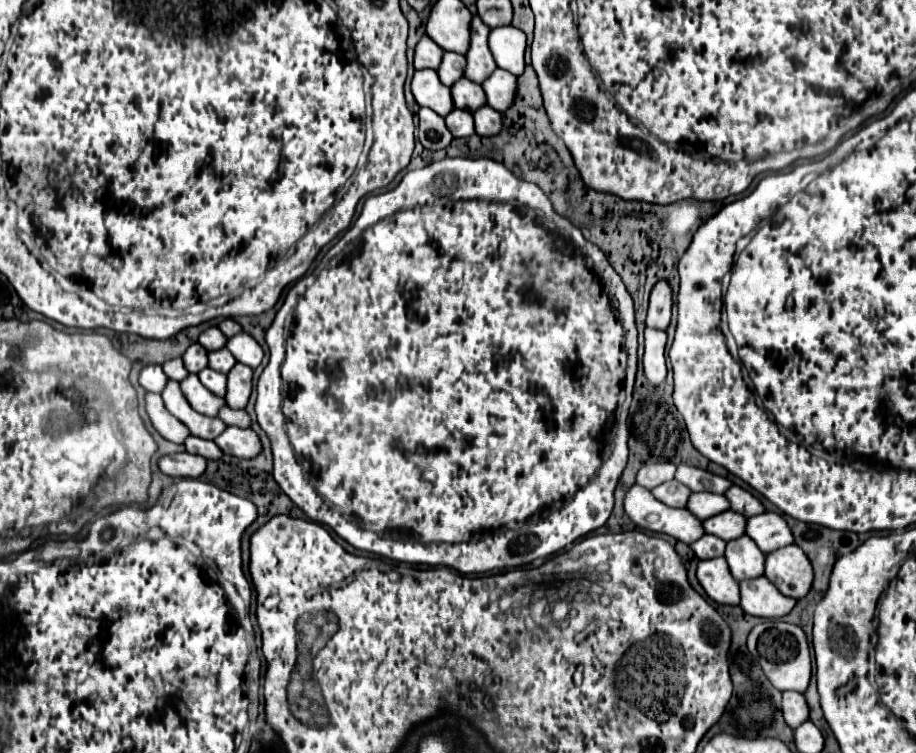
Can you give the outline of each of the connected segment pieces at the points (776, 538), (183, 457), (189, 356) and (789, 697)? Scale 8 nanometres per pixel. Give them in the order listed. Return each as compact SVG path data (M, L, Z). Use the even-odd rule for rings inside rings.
M762 512L746 520L746 534L766 554L794 542L786 520L776 512Z
M188 452L168 454L158 460L158 466L164 474L172 478L198 478L206 470L206 460Z
M194 342L194 344L184 352L182 360L184 360L184 366L186 366L188 372L198 374L202 368L208 366L208 352L206 352L198 342Z
M784 692L782 694L782 714L790 728L800 726L808 720L808 704L804 694L800 692Z

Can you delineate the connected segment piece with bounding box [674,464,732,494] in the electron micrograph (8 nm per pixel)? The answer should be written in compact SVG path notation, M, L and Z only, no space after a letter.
M680 464L674 476L678 482L688 486L692 492L714 492L714 494L724 494L724 490L732 484L730 480L716 476L712 472L706 472L696 466Z

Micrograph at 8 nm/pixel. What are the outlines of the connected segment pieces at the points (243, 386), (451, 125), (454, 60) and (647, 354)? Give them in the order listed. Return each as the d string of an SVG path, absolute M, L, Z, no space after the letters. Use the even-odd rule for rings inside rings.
M236 364L228 372L228 392L224 400L230 408L246 408L250 394L252 394L252 368Z
M454 108L448 116L446 116L446 126L452 132L454 138L464 138L464 136L472 136L474 134L474 118L470 110L460 110Z
M444 52L440 70L436 70L440 82L444 86L452 86L456 80L460 80L464 76L464 62L466 62L464 56L460 56L456 52Z
M646 328L644 332L644 376L652 386L660 386L666 378L666 332Z

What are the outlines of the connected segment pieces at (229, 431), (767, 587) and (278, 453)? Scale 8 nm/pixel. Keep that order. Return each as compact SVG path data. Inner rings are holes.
M228 426L214 442L224 454L236 458L254 458L260 452L260 440L250 428Z
M766 576L740 582L740 608L760 618L782 618L794 608L796 600L780 594Z
M444 158L438 162L432 162L420 170L410 170L402 178L402 182L384 194L370 195L363 206L358 220L344 232L344 236L328 250L326 256L317 264L312 280L306 282L308 286L304 292L292 290L282 308L278 310L272 326L266 330L266 344L270 348L270 362L264 368L262 376L258 380L258 398L256 398L255 412L260 428L266 432L272 444L274 454L274 480L282 488L282 492L314 522L330 526L340 538L344 538L350 546L356 550L366 550L390 560L398 562L410 562L410 564L428 564L428 566L448 566L462 574L484 574L492 570L508 570L526 566L538 558L548 558L568 544L576 542L598 530L606 524L612 508L614 508L614 488L618 484L618 478L626 466L628 460L628 434L617 434L616 426L623 424L628 426L629 408L632 401L635 378L637 373L638 355L636 353L636 324L634 324L634 304L632 298L622 284L616 270L608 264L606 256L598 246L588 242L582 232L560 214L554 212L548 196L532 182L526 182L522 178L516 178L504 164L494 162L490 158ZM354 232L360 232L356 238L356 256L354 256Z

